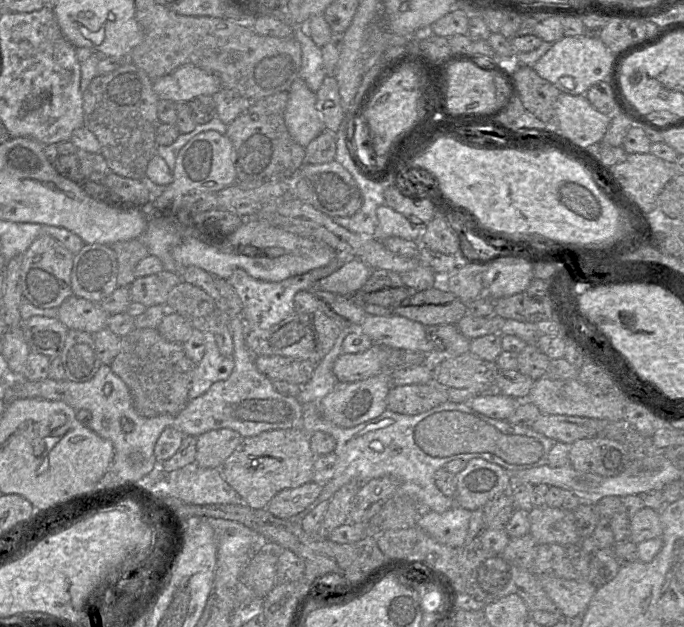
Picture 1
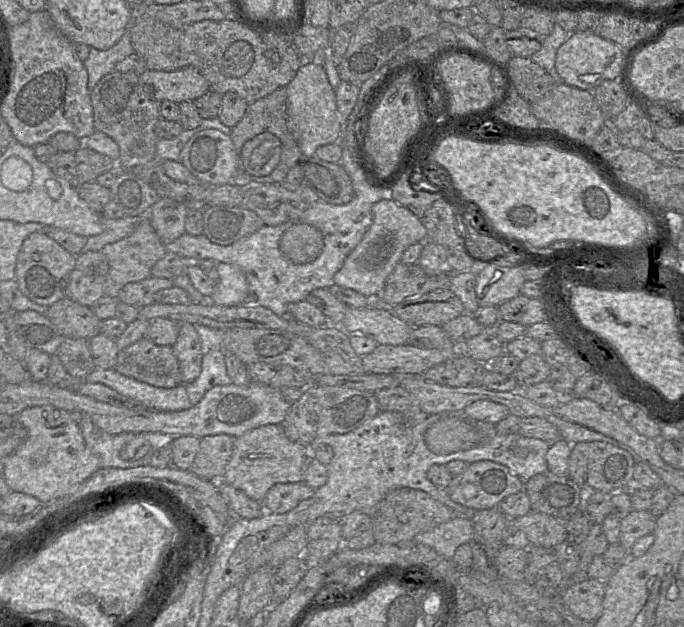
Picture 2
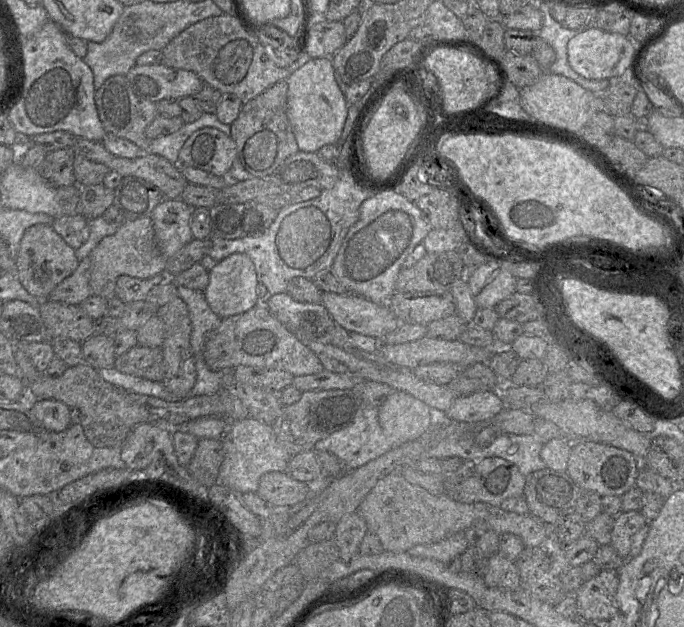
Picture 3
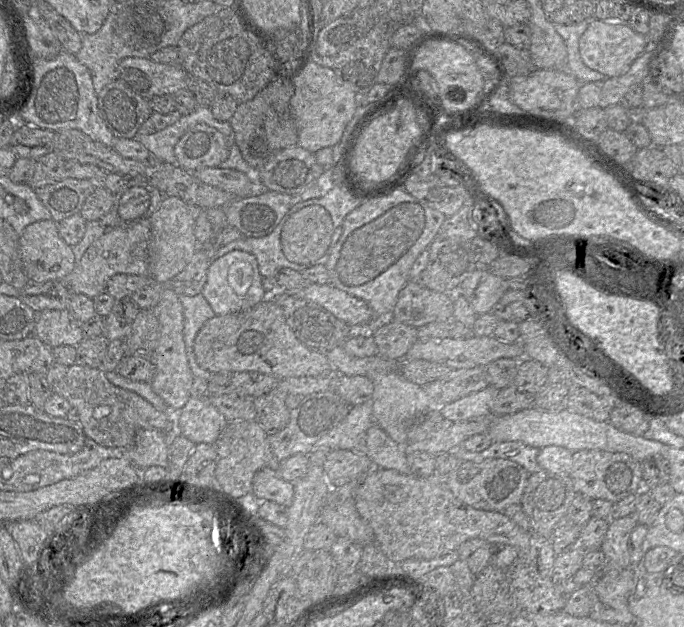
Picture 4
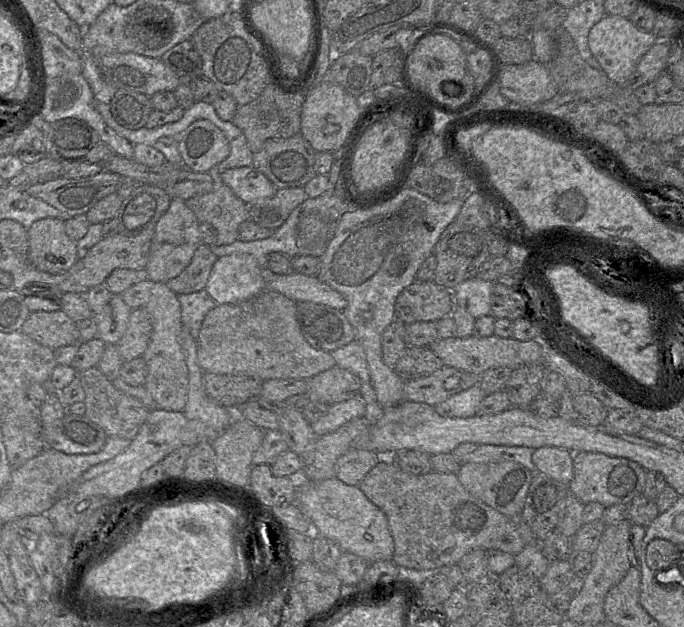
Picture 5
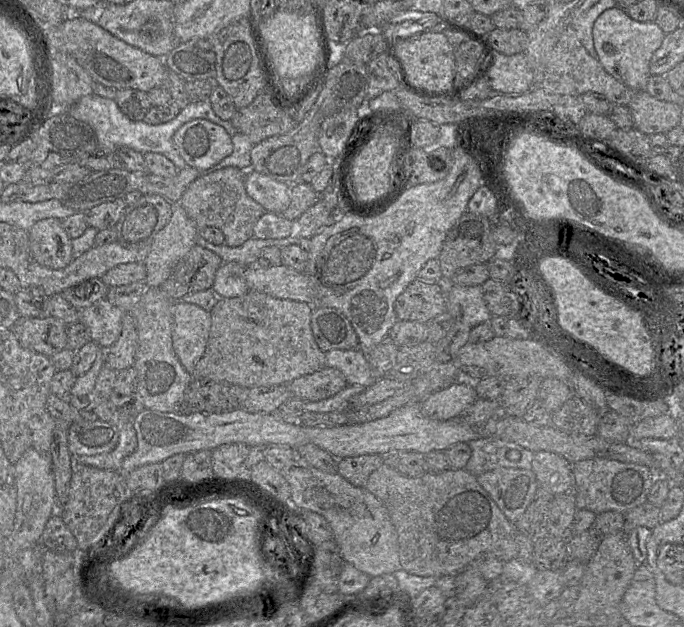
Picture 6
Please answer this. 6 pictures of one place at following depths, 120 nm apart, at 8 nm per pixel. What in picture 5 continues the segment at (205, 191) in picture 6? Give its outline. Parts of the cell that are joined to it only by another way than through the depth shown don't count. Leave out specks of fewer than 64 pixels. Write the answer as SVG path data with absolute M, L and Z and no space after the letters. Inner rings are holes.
M218 180L210 192L189 198L185 203L199 223L209 224L216 230L216 246L238 240L239 226L248 219L248 205Z

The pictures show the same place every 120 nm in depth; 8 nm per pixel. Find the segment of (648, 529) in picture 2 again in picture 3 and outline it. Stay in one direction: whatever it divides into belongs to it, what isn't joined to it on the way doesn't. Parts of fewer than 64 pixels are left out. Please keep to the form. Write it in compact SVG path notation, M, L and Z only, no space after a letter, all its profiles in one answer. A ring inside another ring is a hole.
M640 511L621 512L615 516L610 545L620 557L630 558L632 537L648 523Z

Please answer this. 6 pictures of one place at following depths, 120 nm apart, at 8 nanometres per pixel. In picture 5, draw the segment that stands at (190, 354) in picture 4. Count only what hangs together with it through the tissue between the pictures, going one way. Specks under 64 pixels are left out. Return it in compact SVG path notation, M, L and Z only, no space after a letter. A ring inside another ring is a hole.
M205 291L177 295L180 304L181 323L184 331L197 342L202 322L207 313L218 304Z

